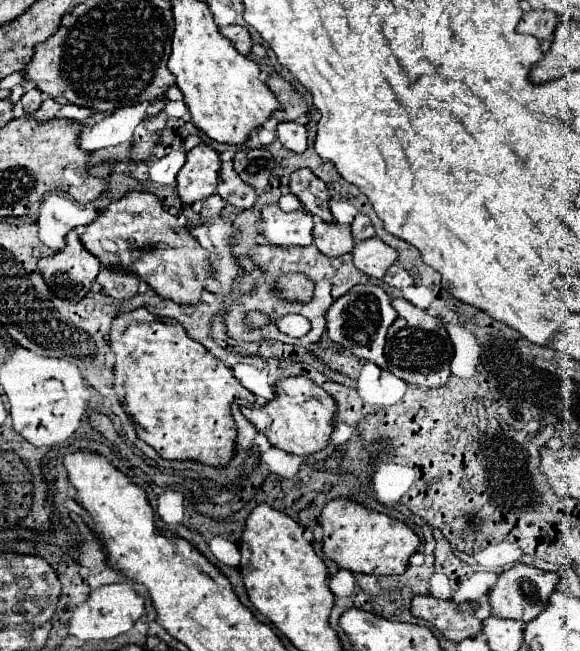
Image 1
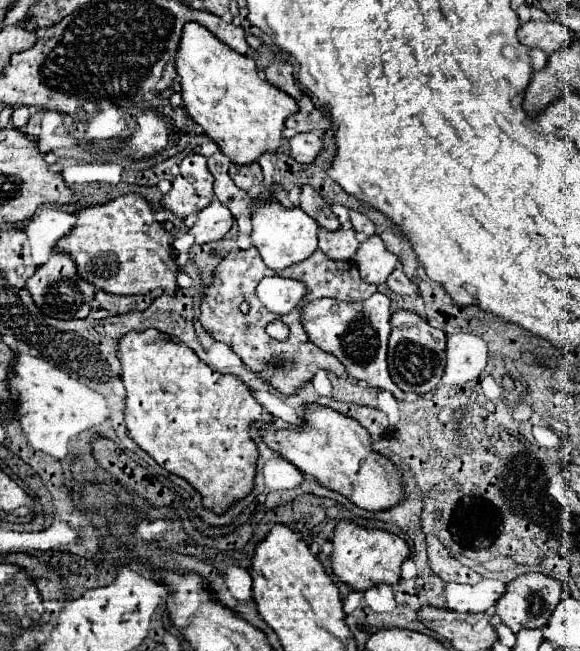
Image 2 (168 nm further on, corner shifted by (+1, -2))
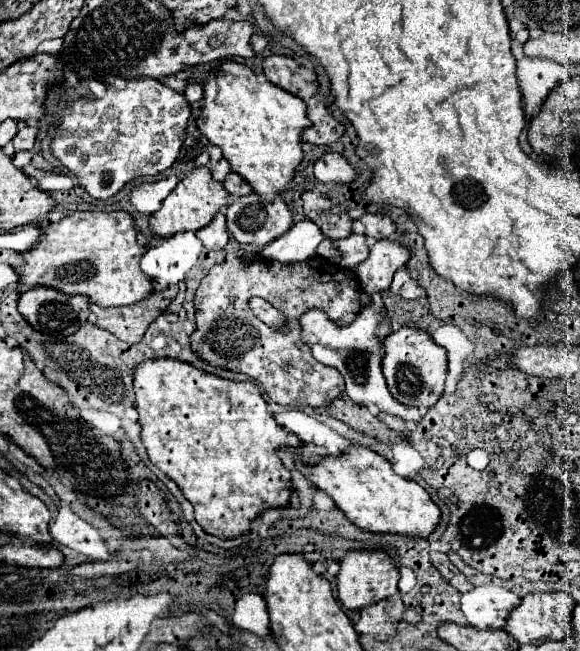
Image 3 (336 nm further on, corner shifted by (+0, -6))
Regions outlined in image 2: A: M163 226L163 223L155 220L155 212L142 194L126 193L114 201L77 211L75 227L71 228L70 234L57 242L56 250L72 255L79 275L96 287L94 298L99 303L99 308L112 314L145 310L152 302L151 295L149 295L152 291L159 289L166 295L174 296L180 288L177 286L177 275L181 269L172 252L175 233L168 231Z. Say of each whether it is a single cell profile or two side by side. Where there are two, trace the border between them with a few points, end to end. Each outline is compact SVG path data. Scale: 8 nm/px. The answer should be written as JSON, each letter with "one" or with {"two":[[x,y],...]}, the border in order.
{"A":{"two":[[96,290],[106,290],[114,294],[148,294]]}}

